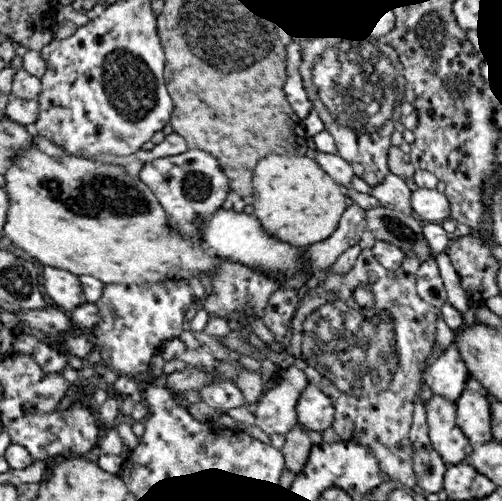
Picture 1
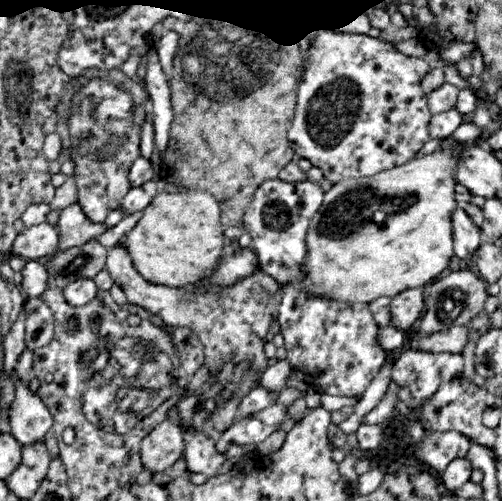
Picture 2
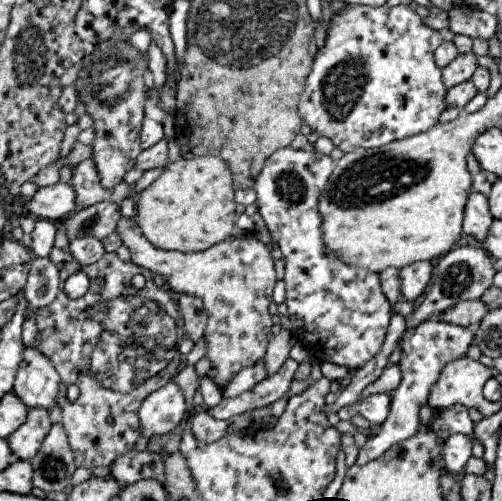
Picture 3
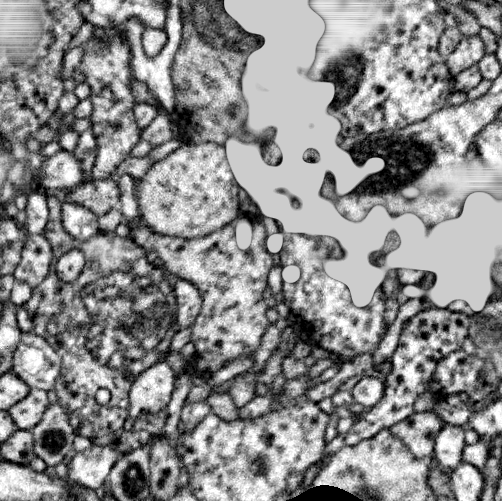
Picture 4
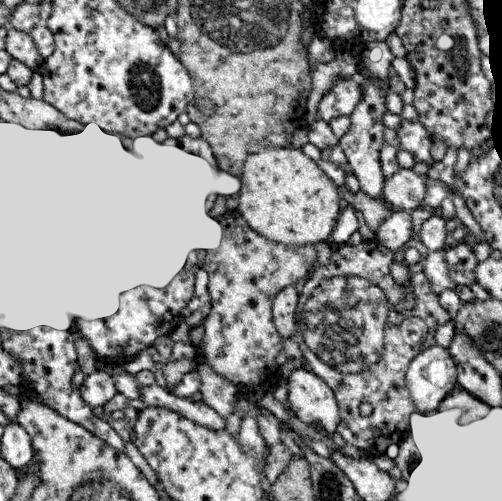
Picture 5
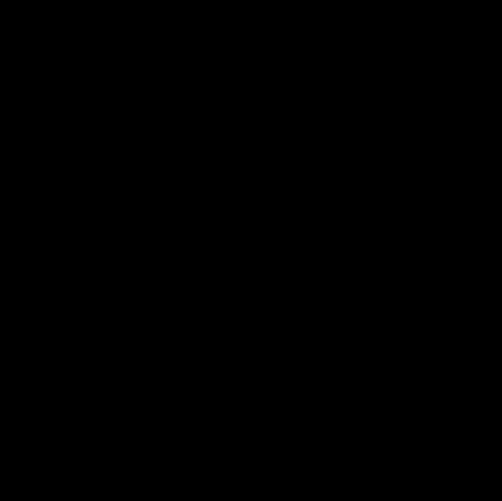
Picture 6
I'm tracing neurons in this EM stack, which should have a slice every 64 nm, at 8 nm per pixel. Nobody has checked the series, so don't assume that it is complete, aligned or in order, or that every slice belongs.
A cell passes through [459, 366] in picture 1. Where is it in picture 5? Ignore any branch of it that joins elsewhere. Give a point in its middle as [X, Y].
[432, 375]

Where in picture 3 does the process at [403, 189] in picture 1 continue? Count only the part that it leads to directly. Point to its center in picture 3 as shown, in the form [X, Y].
[89, 191]

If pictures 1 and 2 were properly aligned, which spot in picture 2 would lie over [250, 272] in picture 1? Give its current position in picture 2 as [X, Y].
[221, 305]

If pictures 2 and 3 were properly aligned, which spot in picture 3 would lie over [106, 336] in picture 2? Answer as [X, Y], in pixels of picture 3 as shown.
[112, 298]

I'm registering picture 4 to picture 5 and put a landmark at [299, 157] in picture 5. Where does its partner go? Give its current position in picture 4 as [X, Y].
[182, 152]

